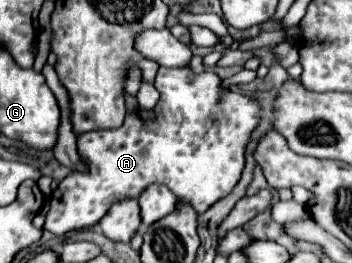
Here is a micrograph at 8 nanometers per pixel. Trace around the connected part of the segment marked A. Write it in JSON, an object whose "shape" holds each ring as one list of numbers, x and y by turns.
{"shape":[[162,66,162,68,158,70,156,80,154,80,156,90,160,92,160,100,158,100,158,104,156,104,156,108,154,108,152,112,140,110,140,108,138,108,138,102,136,102,136,96,126,94,126,108,128,108,128,114,126,114,126,120,124,120,122,128,118,128,118,130,96,130,96,132,88,132,86,136,78,136,78,152,90,160,90,168,88,168,88,172,70,172,70,174,58,184,58,188,56,188,56,190,52,192,52,196,50,196,50,210,48,210,48,214,46,214,46,224,44,224,44,228,46,228,48,232,56,234,56,236,62,236,62,234,66,234,66,232,70,232,70,230,90,228,90,226,94,226,94,224,98,224,98,222,102,220,102,216,108,212,108,208,110,208,114,202,120,202,120,200,124,200,124,198,134,198,134,196,138,198,138,196,142,194,142,190,144,190,146,186,150,186,150,184,166,184,166,186,178,196,178,202,190,202,198,214,206,212,206,208,210,208,210,206,212,206,214,202,218,202,222,196,230,194,232,188,234,188,234,184,238,182,238,178,240,178,240,174,242,174,242,168,244,168,244,146,248,144,250,134,252,134,252,130,256,128,256,124,258,124,260,106,258,106,258,102,256,102,254,98,236,94,236,92,230,92,230,90,222,90,222,88,220,88,220,82,222,82,220,76,214,74,214,72,210,72,210,70,206,70,206,72,202,72,202,74,194,74,190,68,164,68,164,66]]}

